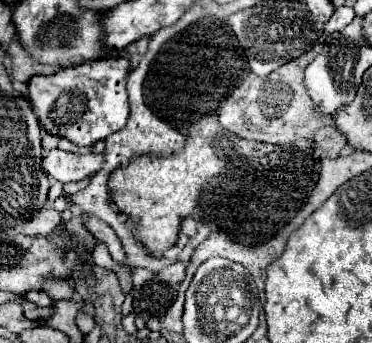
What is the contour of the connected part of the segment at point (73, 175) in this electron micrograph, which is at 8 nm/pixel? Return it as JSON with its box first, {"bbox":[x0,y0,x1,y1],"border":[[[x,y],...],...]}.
{"bbox":[42,148,104,182],"border":[[[54,148],[44,154],[42,168],[50,178],[60,182],[76,182],[86,178],[88,174],[96,174],[104,166],[104,154],[74,154],[60,148]]]}

